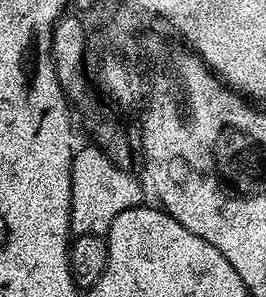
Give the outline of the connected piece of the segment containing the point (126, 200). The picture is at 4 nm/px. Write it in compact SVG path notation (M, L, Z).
M97 145L92 147L85 147L81 150L79 148L74 152L71 158L70 167L70 229L74 238L81 235L106 236L109 227L113 225L113 220L117 219L123 211L132 209L133 207L142 204L145 197L143 197L143 189L145 193L144 184L140 183L122 166L117 166L107 157Z

